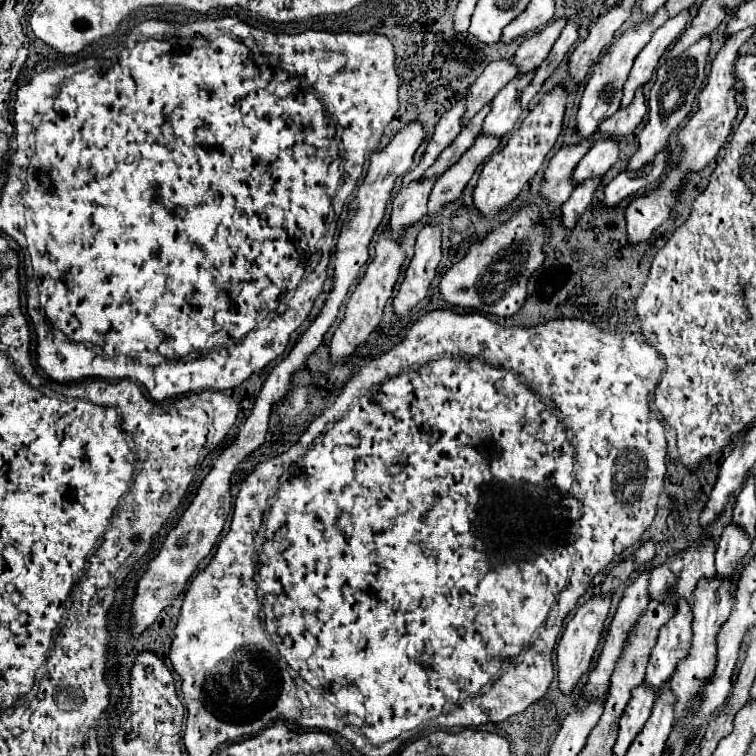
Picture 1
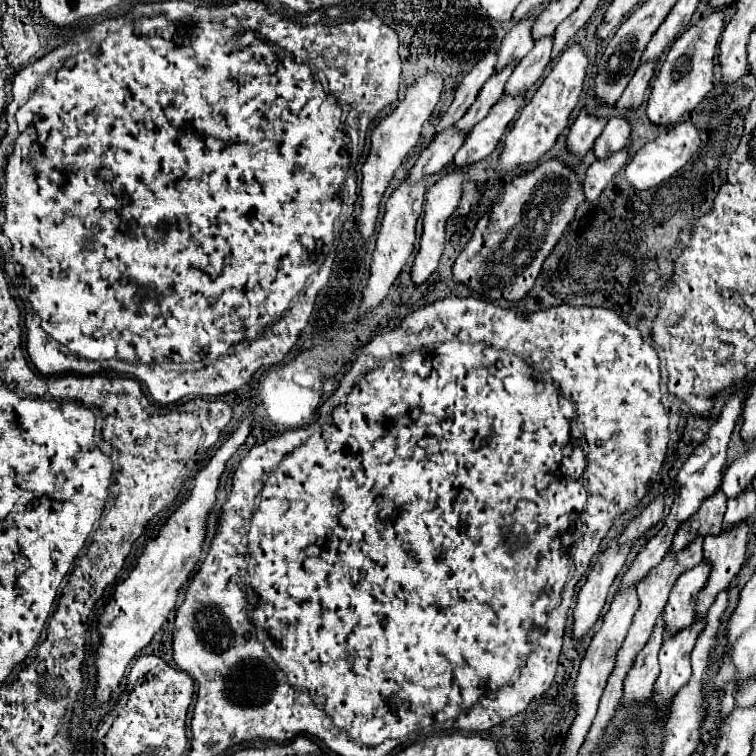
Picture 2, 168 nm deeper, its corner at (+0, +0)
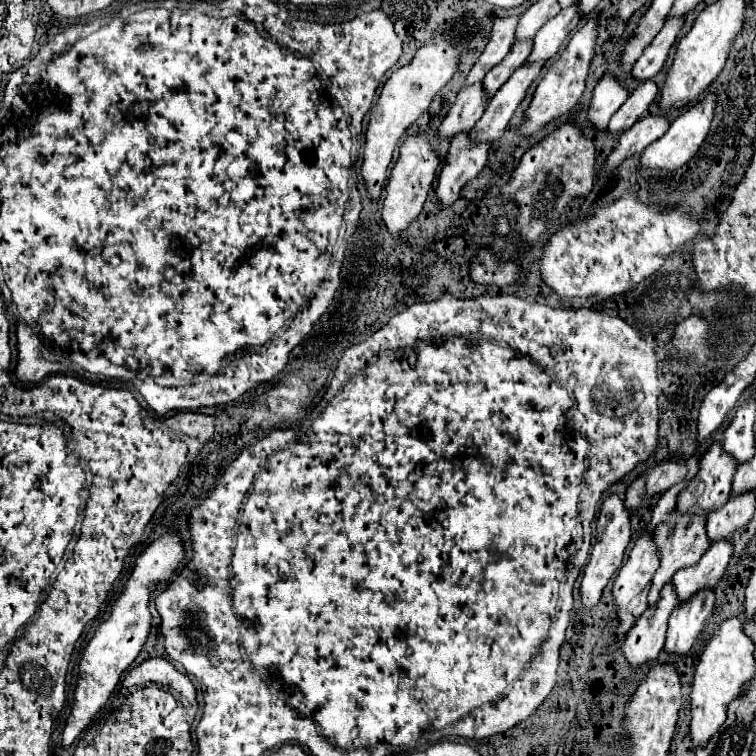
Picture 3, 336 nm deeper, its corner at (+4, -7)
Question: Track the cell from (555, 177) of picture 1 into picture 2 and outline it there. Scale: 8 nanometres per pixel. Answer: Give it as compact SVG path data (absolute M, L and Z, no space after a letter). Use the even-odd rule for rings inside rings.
M580 111L566 139L566 149L570 151L570 155L582 161L584 155L594 147L594 141L600 137L604 125L606 125L606 119L596 119L586 111Z

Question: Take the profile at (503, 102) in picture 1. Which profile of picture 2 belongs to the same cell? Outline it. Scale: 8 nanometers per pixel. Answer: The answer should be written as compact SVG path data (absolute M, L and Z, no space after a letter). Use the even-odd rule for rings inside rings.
M548 37L548 41L536 41L534 49L514 67L504 93L512 97L526 95L526 91L540 79L546 65L550 63L550 51L552 51L552 37Z

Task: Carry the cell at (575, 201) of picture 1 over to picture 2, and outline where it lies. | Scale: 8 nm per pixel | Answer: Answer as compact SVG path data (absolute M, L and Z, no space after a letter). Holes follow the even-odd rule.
M622 149L620 153L614 153L612 157L608 159L602 159L602 161L594 161L588 171L586 171L586 177L584 177L584 183L582 183L582 191L584 191L584 199L588 203L596 201L598 195L604 191L604 187L612 181L612 177L616 175L616 171L620 167L624 167L626 163L626 149Z

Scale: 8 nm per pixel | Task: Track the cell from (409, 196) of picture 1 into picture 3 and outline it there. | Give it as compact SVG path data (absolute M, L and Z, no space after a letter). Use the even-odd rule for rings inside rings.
M476 82L468 88L462 88L456 96L454 106L450 108L448 116L442 120L438 128L438 138L452 138L462 130L470 130L486 110L486 90L482 82Z

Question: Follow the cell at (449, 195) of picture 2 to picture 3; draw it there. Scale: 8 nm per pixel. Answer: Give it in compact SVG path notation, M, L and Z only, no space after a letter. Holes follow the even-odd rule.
M460 132L460 136L456 134L452 138L436 190L442 206L450 206L458 198L460 188L468 180L478 176L478 172L486 164L488 150L490 150L488 142L474 142L470 140L468 132Z

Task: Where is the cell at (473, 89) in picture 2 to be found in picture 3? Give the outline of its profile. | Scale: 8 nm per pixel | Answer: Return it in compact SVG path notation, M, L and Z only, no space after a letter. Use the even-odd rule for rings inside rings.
M508 16L508 18L496 18L494 26L492 26L492 36L482 52L482 56L476 60L476 64L472 66L468 78L466 78L466 86L480 82L486 72L490 68L494 68L504 56L506 52L512 48L514 40L516 40L516 24L518 24L520 16Z

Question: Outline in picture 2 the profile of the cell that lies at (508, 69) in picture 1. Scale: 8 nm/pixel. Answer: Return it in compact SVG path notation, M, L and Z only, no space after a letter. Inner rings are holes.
M534 15L528 17L528 21L520 21L520 25L514 25L514 29L504 37L500 49L498 49L498 63L494 67L494 73L500 73L506 65L510 65L516 59L522 59L530 49L534 47L534 41L530 37Z

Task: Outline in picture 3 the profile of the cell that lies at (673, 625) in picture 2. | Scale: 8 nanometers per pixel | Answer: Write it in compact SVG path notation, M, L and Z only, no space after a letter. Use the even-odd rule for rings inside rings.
M728 538L714 540L710 544L710 548L704 552L704 556L700 558L700 562L676 572L672 582L676 586L678 600L686 602L700 588L718 586L730 558L732 558L732 552L734 552L732 540L728 540Z

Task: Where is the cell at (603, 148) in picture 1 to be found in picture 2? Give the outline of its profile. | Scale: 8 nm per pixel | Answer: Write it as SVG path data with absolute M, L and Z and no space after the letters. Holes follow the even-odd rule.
M618 117L610 119L602 135L594 143L596 159L610 157L612 153L618 153L620 149L624 149L628 143L628 135L630 135L630 125L626 123L626 119L618 119Z

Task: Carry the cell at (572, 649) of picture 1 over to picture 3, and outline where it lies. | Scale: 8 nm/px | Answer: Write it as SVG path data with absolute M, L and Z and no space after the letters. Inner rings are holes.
M616 494L606 496L604 502L602 502L602 508L600 508L598 522L596 522L596 542L592 546L590 560L588 560L586 570L584 570L582 588L580 588L582 604L586 608L592 608L592 606L598 604L604 586L608 584L612 574L620 568L622 558L624 558L624 550L626 550L626 546L630 542L630 534L632 534L630 532L630 516L628 516L628 510L624 508L624 500L620 500Z

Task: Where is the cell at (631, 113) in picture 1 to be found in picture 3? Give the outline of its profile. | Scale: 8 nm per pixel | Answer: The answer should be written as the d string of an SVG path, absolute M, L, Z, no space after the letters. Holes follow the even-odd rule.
M668 16L664 20L662 30L644 48L642 56L636 60L636 64L632 68L632 74L636 78L650 80L650 78L654 78L662 70L662 66L664 66L664 62L668 58L668 52L670 52L672 44L676 42L676 38L678 38L678 34L682 30L682 24L684 24L684 16L674 16L674 18Z

